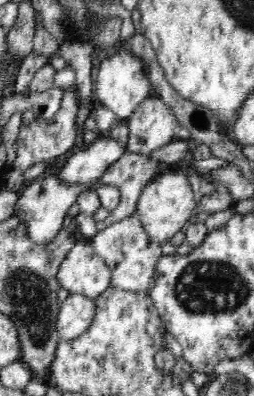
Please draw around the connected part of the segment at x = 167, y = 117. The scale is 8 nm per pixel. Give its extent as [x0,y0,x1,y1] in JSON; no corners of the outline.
[126,96,179,153]

